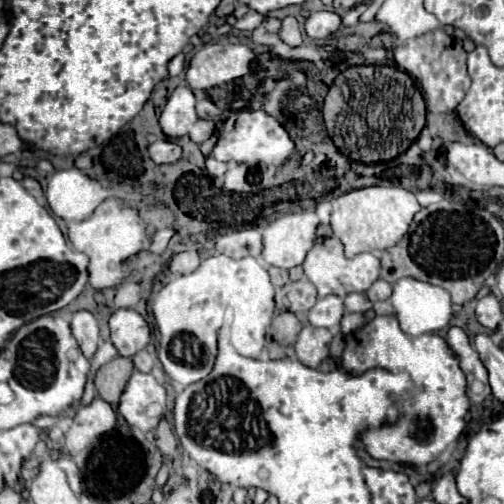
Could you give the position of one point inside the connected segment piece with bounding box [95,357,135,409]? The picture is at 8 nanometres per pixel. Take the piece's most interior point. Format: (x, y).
(110, 380)

